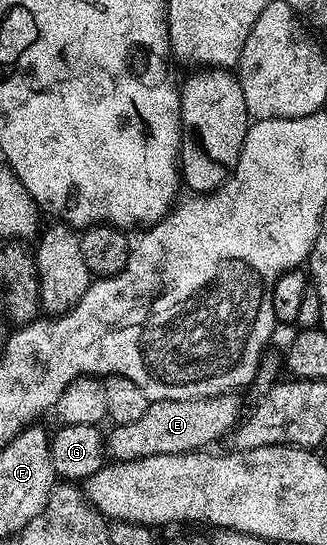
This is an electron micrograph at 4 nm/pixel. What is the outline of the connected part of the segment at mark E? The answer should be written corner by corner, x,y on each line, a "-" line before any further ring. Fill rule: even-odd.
223,394
220,397
205,397
195,401
152,401
144,416
136,423
114,425
105,438
109,456
117,461
148,459
148,455
169,453
192,453
205,450
213,441
218,441
230,427
239,424
238,412
242,401
237,394

